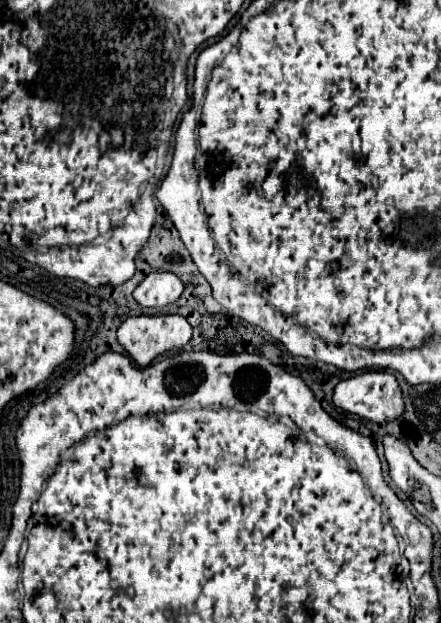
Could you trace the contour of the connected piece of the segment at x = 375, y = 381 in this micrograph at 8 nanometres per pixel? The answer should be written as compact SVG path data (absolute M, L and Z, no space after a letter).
M362 372L358 376L340 380L336 384L336 400L334 404L346 412L358 414L362 418L368 418L372 422L378 424L388 424L392 422L396 416L400 416L400 412L404 412L404 402L402 402L402 392L398 388L398 382L392 374L388 372Z

